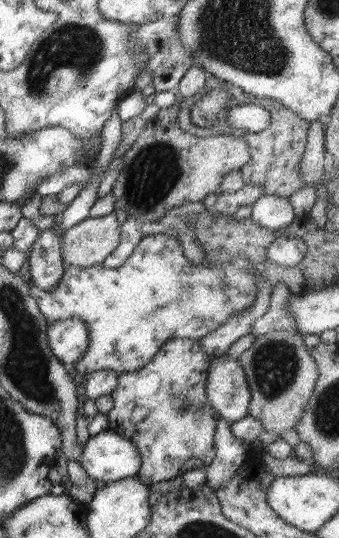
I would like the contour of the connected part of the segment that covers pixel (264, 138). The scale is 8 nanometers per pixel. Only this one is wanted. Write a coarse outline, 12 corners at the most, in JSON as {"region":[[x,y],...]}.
{"region":[[270,103],[268,128],[242,134],[244,185],[289,198],[311,123]]}

